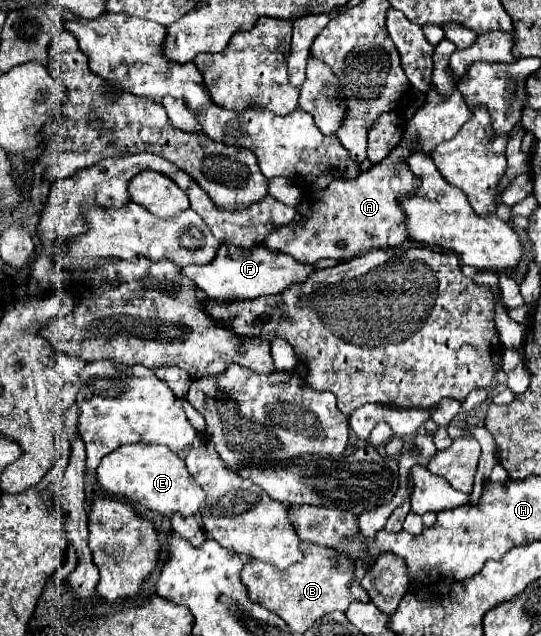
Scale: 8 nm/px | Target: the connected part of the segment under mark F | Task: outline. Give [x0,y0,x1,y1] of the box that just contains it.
[180,244,314,302]

